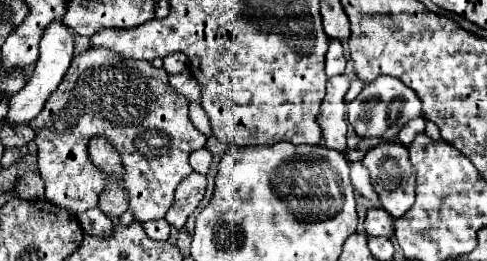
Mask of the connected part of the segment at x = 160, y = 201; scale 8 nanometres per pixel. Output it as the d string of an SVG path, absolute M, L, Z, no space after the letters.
M93 47L73 57L61 85L51 93L43 111L33 121L29 121L29 127L35 131L35 143L39 149L37 163L47 189L45 199L49 203L67 209L73 215L97 207L97 199L105 187L105 177L89 161L87 143L93 135L105 135L119 151L127 169L125 189L129 191L131 211L135 213L135 217L141 223L165 217L173 203L175 187L193 171L189 165L191 151L205 147L207 141L207 137L193 127L187 115L189 101L169 85L167 77L169 75L165 73L165 69L155 69L149 61L121 59L121 55L105 47Z

